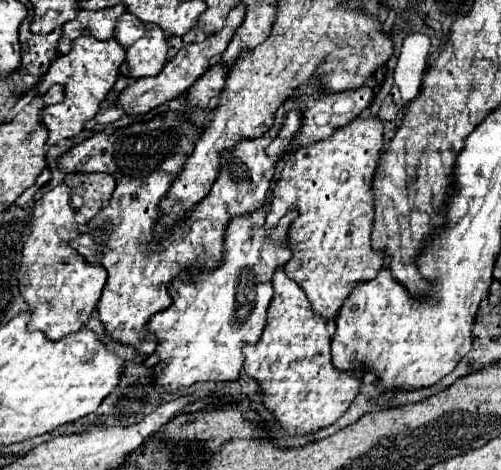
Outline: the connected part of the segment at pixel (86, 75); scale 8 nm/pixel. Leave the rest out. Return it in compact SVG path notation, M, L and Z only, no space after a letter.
M79 36L71 44L69 54L57 56L51 62L47 72L39 78L37 86L33 88L35 94L45 94L53 84L61 84L63 92L65 92L63 102L59 102L55 106L47 106L41 110L41 124L45 124L45 128L49 132L47 142L51 146L63 138L77 136L83 130L83 126L95 118L101 102L105 100L109 90L117 82L119 66L123 64L123 60L125 60L125 50L117 40L111 38L105 42L99 42L93 36Z

